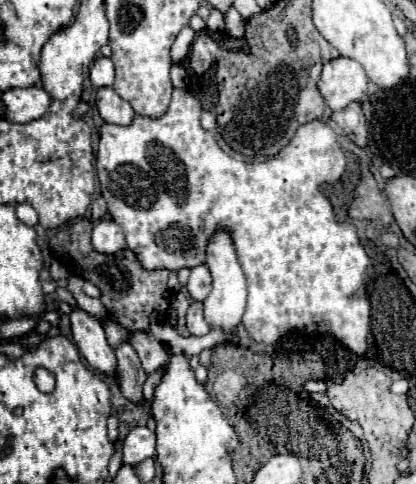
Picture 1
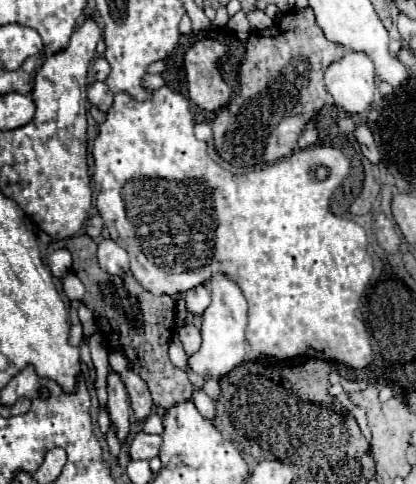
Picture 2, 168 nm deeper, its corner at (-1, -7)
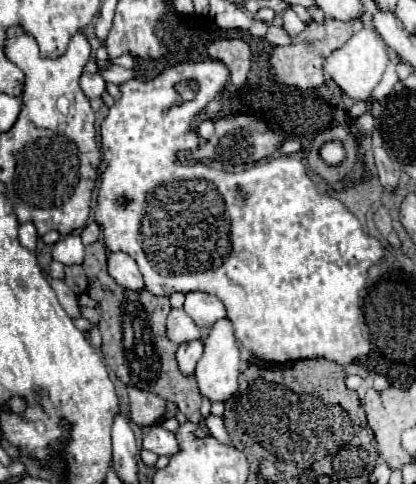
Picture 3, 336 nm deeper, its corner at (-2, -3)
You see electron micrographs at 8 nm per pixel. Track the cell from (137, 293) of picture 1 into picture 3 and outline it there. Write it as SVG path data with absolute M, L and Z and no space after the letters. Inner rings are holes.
M96 241L86 245L86 257L82 263L86 277L90 281L88 295L100 301L100 323L98 329L102 333L102 353L106 363L114 369L116 377L124 385L138 387L142 391L150 391L166 401L178 405L182 413L188 415L188 421L200 421L200 391L194 377L184 377L176 365L176 345L166 337L166 315L170 311L168 297L156 297L148 291L126 291L120 287L106 271L106 247Z

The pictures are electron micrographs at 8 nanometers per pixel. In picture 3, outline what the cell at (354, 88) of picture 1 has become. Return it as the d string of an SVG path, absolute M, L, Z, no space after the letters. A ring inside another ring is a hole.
M362 27L346 41L344 47L336 49L332 55L326 57L324 73L328 73L340 85L340 89L348 93L350 99L364 101L372 93L372 89L380 83L388 61L390 61L390 51L386 43L380 39L380 35L370 27Z

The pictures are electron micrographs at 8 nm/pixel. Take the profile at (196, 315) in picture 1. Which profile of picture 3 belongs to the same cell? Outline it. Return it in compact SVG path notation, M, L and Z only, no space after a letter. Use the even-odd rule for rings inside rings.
M200 341L182 343L176 351L176 361L178 361L178 369L182 371L182 375L190 377L194 373L194 367L200 357L202 357L202 343Z

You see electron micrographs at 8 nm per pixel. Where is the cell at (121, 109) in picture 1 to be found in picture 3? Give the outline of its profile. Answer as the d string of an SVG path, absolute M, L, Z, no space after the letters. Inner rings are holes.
M82 73L82 77L80 77L80 87L82 87L84 95L86 95L88 99L92 99L92 97L100 97L100 95L104 93L106 83L104 83L104 79L102 79L98 73Z

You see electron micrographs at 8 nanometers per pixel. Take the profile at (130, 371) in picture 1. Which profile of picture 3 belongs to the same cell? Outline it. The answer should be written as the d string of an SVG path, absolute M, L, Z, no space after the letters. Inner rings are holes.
M128 387L130 397L130 419L140 427L156 425L166 413L166 401L154 393L144 393L142 389Z

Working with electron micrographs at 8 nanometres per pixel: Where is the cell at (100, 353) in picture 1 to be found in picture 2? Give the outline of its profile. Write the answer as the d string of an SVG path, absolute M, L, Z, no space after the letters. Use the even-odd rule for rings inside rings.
M113 369L107 375L107 393L109 393L109 417L117 427L117 435L121 441L129 435L129 395L123 379Z

